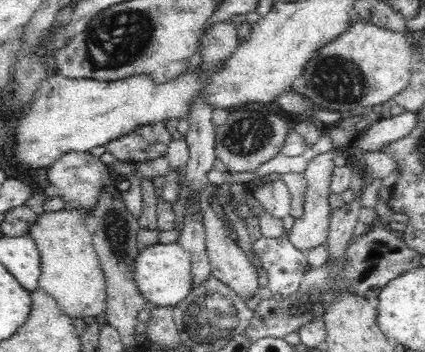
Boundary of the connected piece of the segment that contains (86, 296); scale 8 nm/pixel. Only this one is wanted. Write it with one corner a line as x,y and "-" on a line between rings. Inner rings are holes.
76,208
58,212
39,209
36,213
37,217
28,227
27,234
37,244
40,253
38,287
52,295
63,314
73,317
78,323
86,316
98,316
106,308
106,275
83,215

